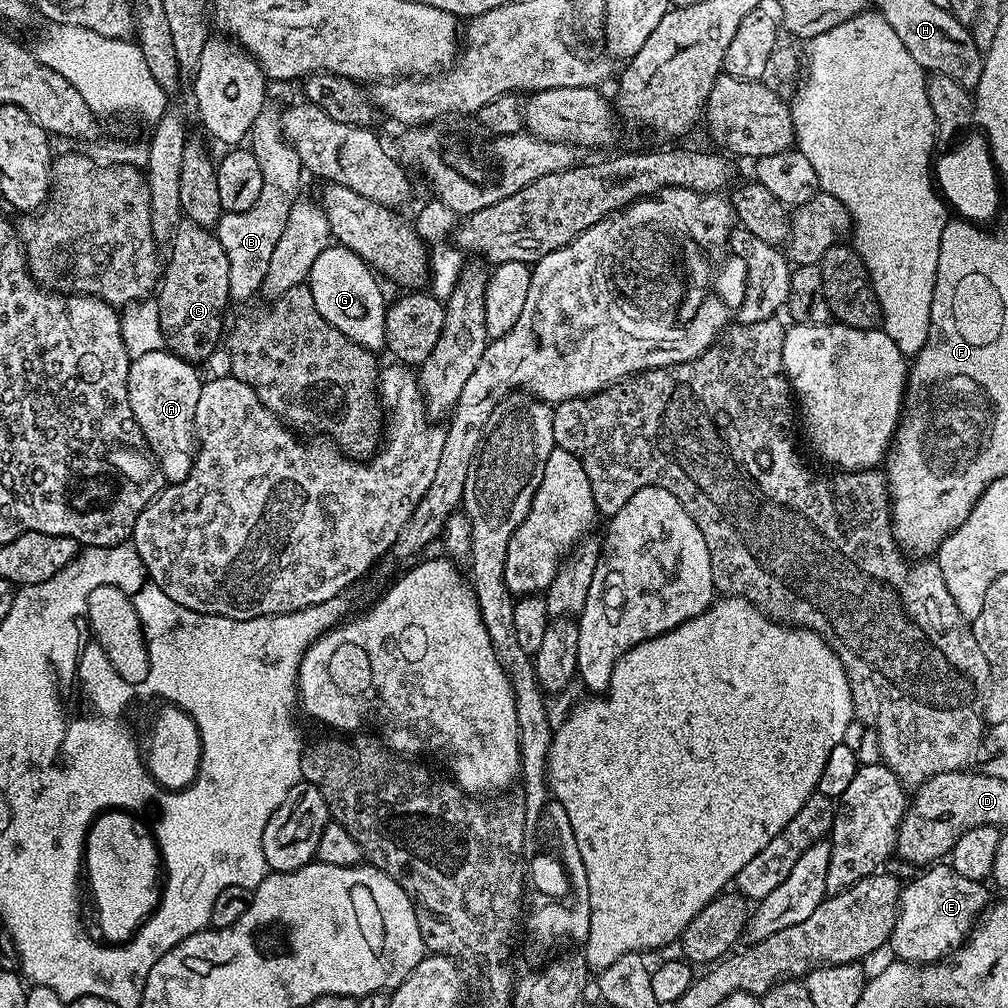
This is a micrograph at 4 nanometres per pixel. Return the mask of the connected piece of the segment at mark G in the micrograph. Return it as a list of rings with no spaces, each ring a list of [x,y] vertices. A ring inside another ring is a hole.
[[[335,242],[329,243],[328,248],[314,258],[314,266],[310,266],[306,281],[308,289],[314,294],[314,306],[318,306],[318,314],[322,314],[330,326],[342,330],[346,338],[358,342],[358,346],[373,350],[385,347],[388,309],[379,282],[377,273],[369,268],[361,256]]]

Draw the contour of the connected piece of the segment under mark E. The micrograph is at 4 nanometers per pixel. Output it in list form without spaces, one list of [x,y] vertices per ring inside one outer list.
[[[940,862],[935,866],[928,866],[917,880],[903,885],[900,894],[900,909],[898,918],[894,922],[890,949],[897,961],[906,964],[935,964],[937,960],[943,960],[950,952],[956,951],[967,939],[969,933],[975,927],[976,921],[989,907],[992,897],[983,881],[972,880],[958,874],[947,863]]]

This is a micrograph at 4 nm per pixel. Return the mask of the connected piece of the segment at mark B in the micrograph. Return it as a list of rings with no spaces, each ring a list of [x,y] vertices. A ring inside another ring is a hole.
[[[265,106],[258,118],[254,118],[250,149],[262,168],[262,194],[259,195],[257,204],[245,212],[225,212],[214,229],[216,237],[222,242],[222,250],[226,250],[226,262],[230,262],[228,298],[232,302],[248,300],[260,292],[266,278],[266,269],[270,267],[270,258],[274,254],[274,246],[278,246],[278,238],[282,238],[282,230],[286,230],[286,218],[290,218],[294,202],[302,196],[302,165],[294,146],[284,137],[281,115],[279,107],[276,109]]]

